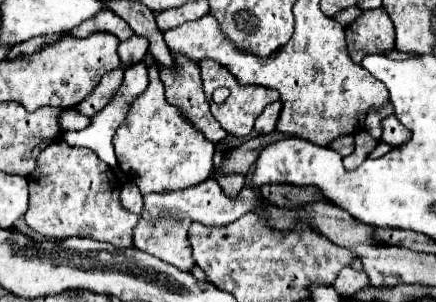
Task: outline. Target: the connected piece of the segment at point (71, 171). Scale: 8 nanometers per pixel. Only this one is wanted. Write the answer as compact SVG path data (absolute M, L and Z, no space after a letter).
M55 140L39 154L37 162L35 172L27 178L31 200L25 222L29 228L51 240L81 236L109 242L117 248L133 246L131 236L139 216L127 212L119 204L121 180L105 162L97 158L93 150L75 148L65 140Z

